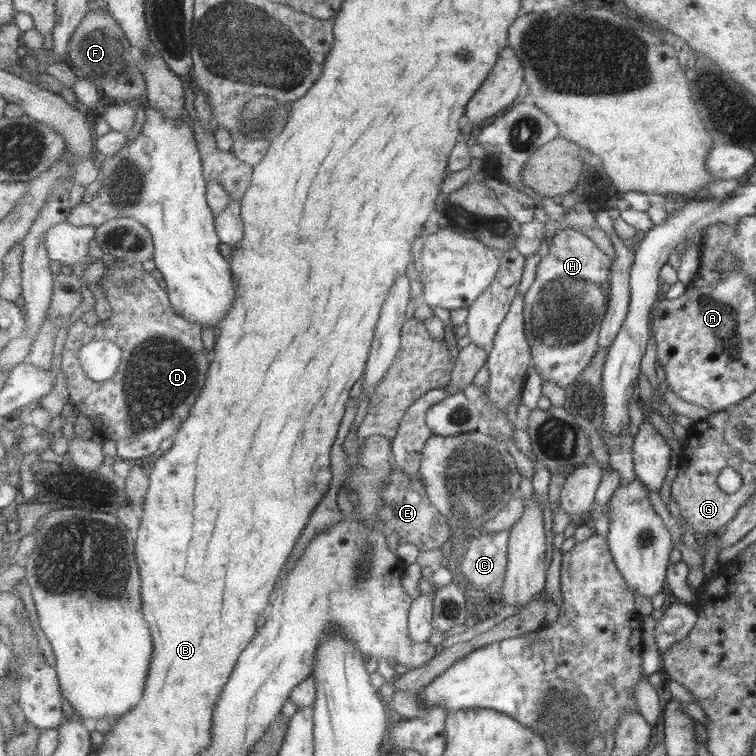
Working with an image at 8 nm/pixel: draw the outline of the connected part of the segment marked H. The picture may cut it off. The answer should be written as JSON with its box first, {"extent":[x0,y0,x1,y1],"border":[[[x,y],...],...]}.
{"extent":[523,227,612,390],"border":[[[566,227],[552,237],[554,245],[538,263],[535,281],[524,293],[523,331],[531,346],[532,362],[544,381],[554,381],[565,390],[586,368],[599,348],[600,323],[607,311],[612,260],[582,231]]]}

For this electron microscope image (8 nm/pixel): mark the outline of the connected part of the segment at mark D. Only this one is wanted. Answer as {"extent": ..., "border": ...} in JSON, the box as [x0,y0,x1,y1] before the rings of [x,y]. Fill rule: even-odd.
{"extent":[62,260,214,461],"border":[[[114,260],[114,263],[115,261],[118,266],[104,275],[104,282],[109,286],[108,300],[112,304],[113,316],[110,320],[98,321],[94,327],[82,321],[83,318],[72,323],[66,349],[62,354],[62,366],[76,411],[90,419],[96,433],[102,434],[107,440],[115,440],[118,458],[127,461],[152,456],[161,450],[166,440],[177,437],[180,427],[190,418],[194,404],[206,388],[207,372],[211,370],[214,354],[206,353],[208,350],[202,336],[205,326],[180,316],[172,304],[169,290],[160,284],[152,271],[132,268],[132,264],[125,260]],[[124,280],[131,282],[132,286],[124,285]],[[94,340],[112,340],[124,350],[121,369],[114,378],[106,382],[92,380],[80,358],[82,348]]]}

